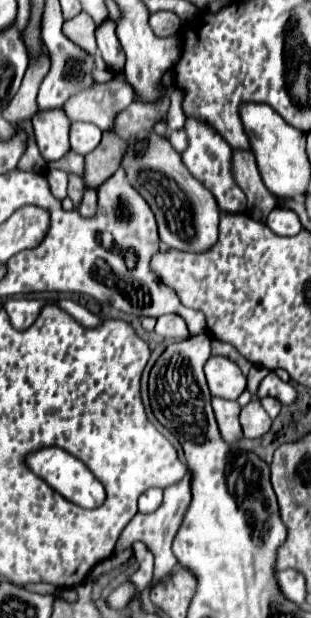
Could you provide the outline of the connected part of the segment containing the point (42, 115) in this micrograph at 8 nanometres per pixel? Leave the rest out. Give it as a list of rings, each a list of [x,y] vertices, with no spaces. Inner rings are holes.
[[[63,108],[37,112],[33,116],[33,128],[35,128],[39,150],[47,162],[59,160],[71,150],[69,144],[71,120],[67,118]]]

